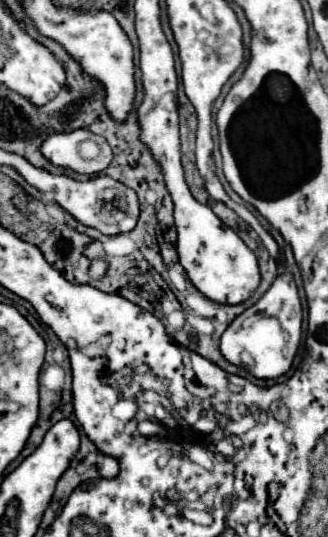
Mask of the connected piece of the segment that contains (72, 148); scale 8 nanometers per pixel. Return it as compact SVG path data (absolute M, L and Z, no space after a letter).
M76 130L70 134L52 134L42 144L42 152L56 166L66 166L80 174L88 174L88 166L84 166L84 158L78 152L78 144L82 140L86 140L84 134L88 134L88 132Z

